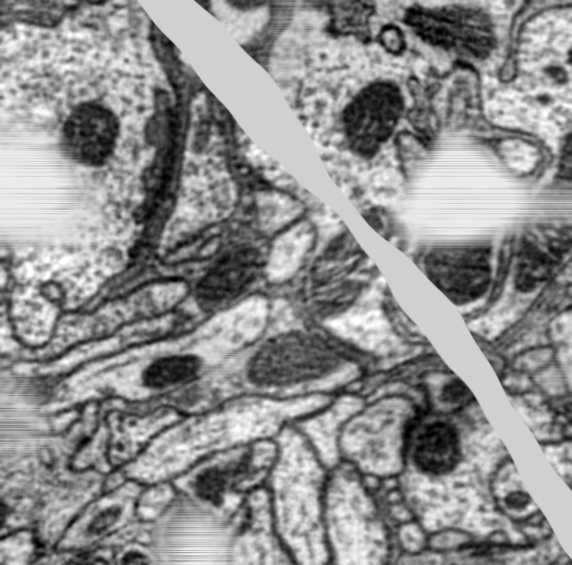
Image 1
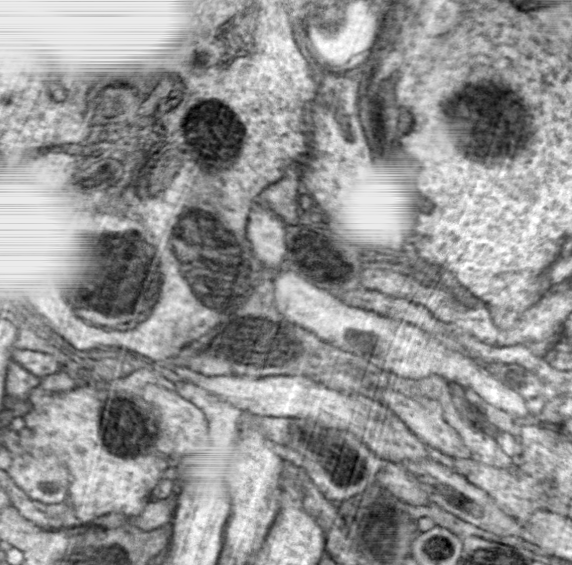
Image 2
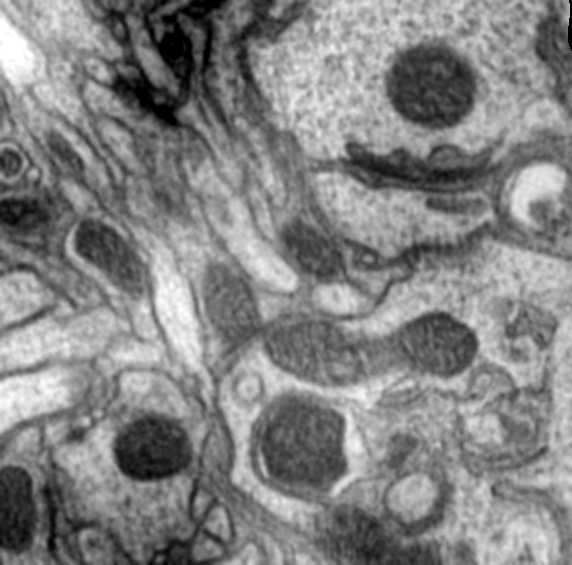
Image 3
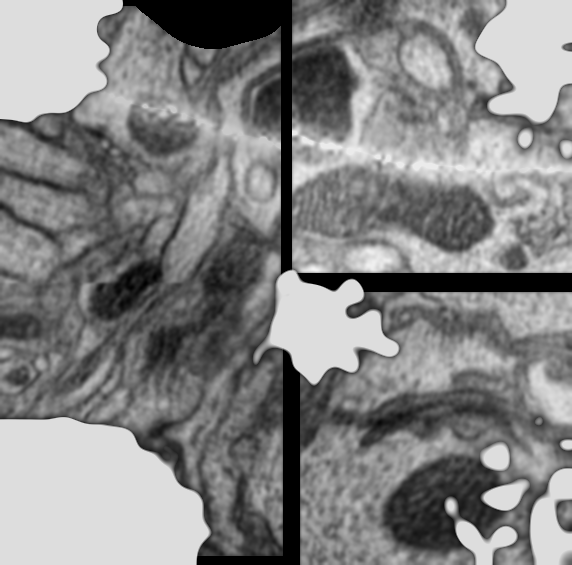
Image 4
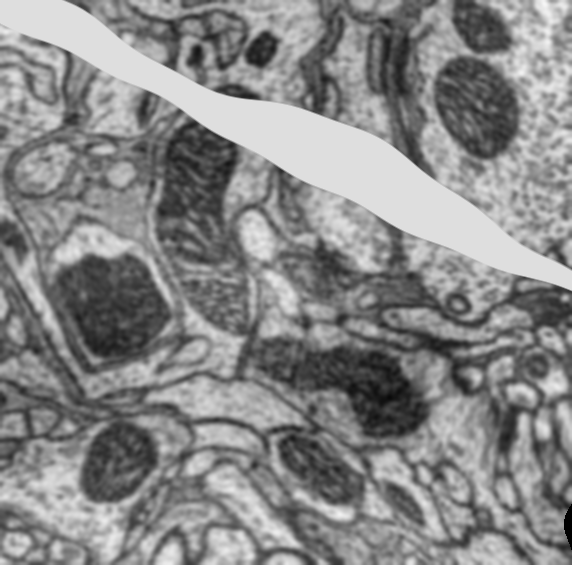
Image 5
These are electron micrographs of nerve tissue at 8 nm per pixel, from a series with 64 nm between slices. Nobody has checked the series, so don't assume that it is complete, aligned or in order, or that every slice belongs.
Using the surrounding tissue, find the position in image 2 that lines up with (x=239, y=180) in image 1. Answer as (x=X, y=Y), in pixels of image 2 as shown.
(x=310, y=170)

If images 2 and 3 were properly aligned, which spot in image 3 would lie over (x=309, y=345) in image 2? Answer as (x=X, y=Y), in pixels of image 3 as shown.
(x=220, y=263)

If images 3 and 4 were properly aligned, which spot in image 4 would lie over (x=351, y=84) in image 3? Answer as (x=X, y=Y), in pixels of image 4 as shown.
(x=349, y=510)

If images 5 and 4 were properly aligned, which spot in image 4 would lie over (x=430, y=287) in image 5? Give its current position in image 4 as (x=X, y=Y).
(x=274, y=425)

